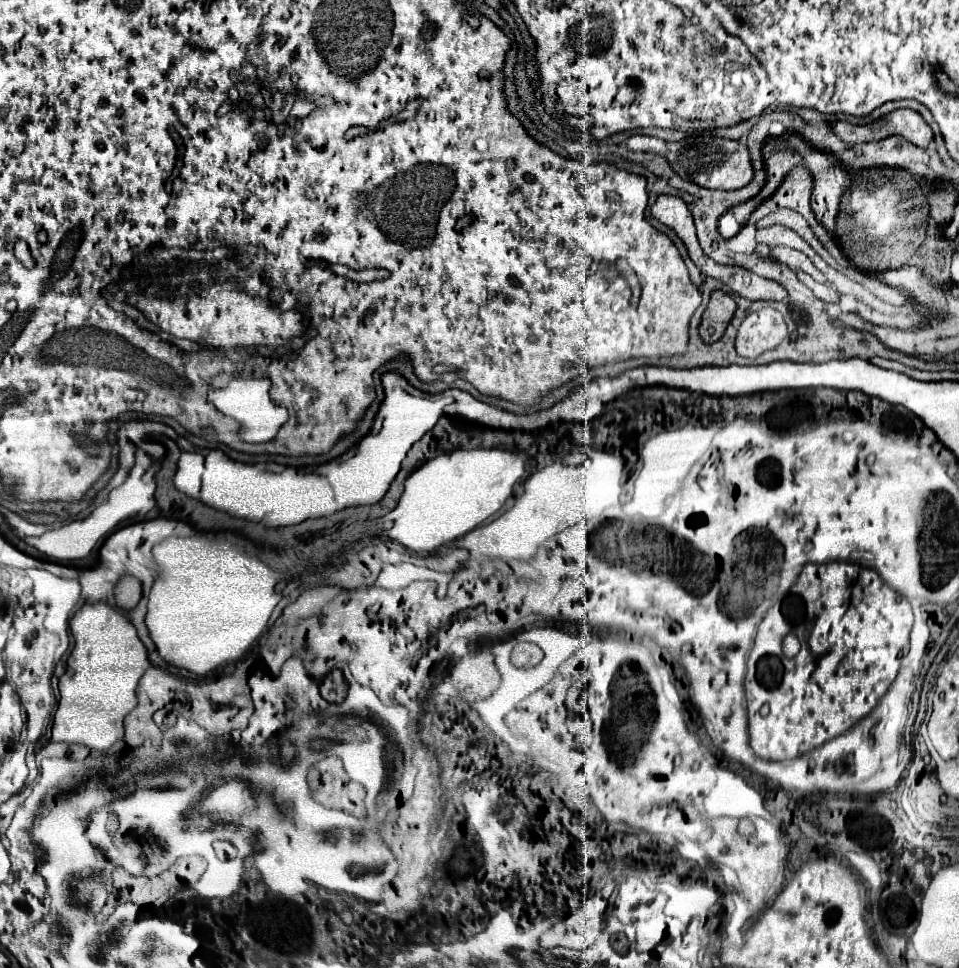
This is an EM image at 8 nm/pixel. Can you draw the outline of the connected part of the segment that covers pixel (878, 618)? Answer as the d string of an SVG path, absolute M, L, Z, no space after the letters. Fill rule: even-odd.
M834 561L822 563L822 567L816 563L806 565L798 581L790 587L788 595L766 613L758 629L754 649L748 657L746 699L750 745L754 753L770 761L794 759L812 745L822 745L838 737L866 717L896 679L900 659L904 651L908 651L910 629L910 603L898 591L888 587L874 569L862 567L858 563ZM810 621L814 621L814 625L806 637ZM788 633L794 633L802 643L802 649L794 659L788 659L782 653L782 641Z

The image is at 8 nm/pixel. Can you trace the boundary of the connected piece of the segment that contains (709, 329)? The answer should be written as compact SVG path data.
M714 291L700 323L700 337L706 343L714 343L714 331L716 331L716 341L718 341L724 335L728 323L732 321L734 311L736 311L734 297L724 291Z

